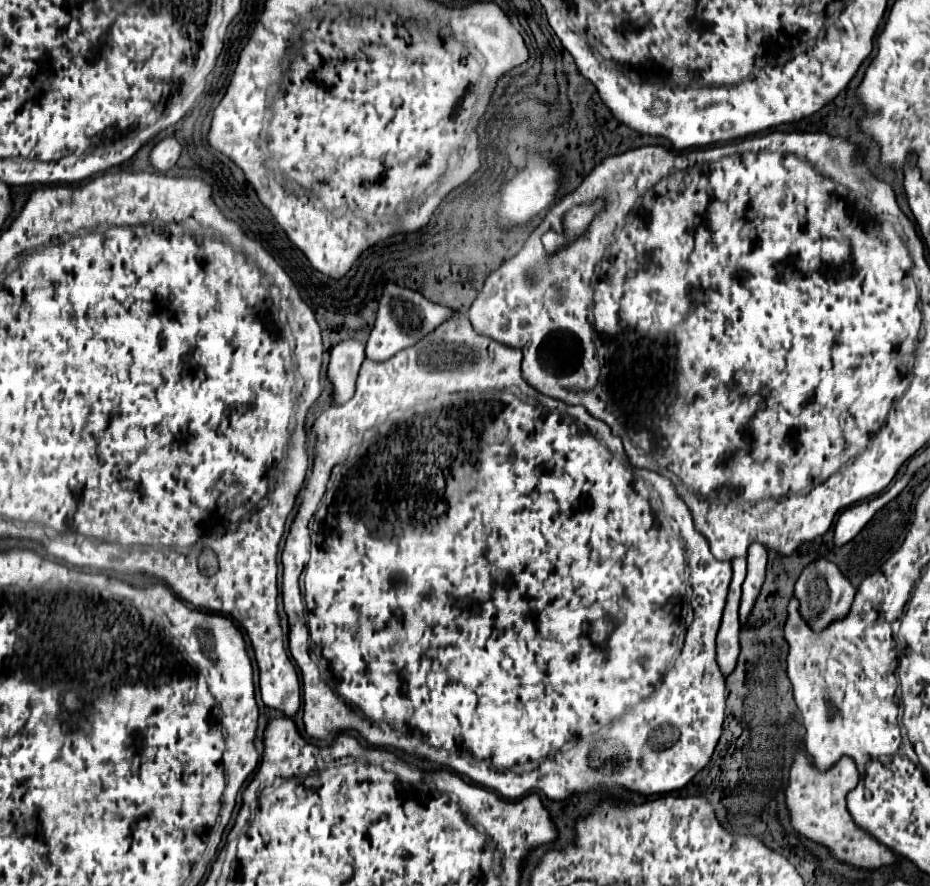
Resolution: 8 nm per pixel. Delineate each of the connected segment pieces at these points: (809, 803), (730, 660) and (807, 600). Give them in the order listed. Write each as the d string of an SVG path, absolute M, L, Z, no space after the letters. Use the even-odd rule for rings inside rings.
M796 752L794 764L790 768L790 782L786 788L786 804L790 810L792 826L806 838L828 846L838 860L860 868L880 868L882 864L892 864L896 854L892 854L886 846L876 842L870 834L862 832L856 826L852 816L846 810L846 794L858 784L858 770L852 758L842 758L838 766L834 764L830 770L820 772L814 768L810 756L806 752Z
M734 558L732 568L734 568L734 578L732 578L732 584L730 584L726 610L724 610L722 624L720 624L720 630L718 630L718 640L716 640L718 664L722 666L724 676L728 676L734 670L736 658L738 658L738 652L740 652L740 644L738 644L738 632L740 632L738 604L740 604L740 586L746 578L746 558Z
M818 558L818 560L810 562L808 566L804 566L804 570L796 582L796 590L794 590L794 596L800 600L800 614L802 614L802 618L806 618L806 622L810 624L812 630L822 630L830 622L844 618L850 610L854 594L856 594L856 588L838 570L838 566L828 558Z

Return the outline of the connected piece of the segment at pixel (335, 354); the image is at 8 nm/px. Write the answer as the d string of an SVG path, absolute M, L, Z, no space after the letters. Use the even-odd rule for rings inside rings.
M346 338L330 352L328 378L334 384L334 402L342 404L348 396L354 396L360 366L364 362L364 344L356 338Z

